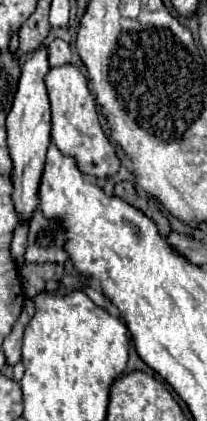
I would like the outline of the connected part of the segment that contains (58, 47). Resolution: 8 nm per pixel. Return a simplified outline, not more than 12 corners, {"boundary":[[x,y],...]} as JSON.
{"boundary":[[62,39],[48,47],[50,67],[70,65],[72,51]]}

